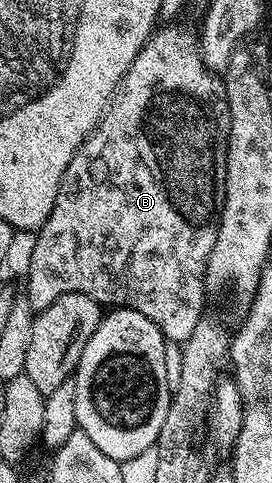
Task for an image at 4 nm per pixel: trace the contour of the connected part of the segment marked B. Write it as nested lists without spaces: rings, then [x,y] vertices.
[[[161,25],[150,35],[149,40],[139,49],[135,61],[131,61],[131,69],[119,81],[116,93],[110,97],[97,126],[85,138],[83,145],[71,157],[71,165],[67,165],[67,173],[63,173],[63,181],[59,185],[59,193],[55,197],[55,205],[41,227],[36,228],[37,240],[32,254],[31,277],[49,277],[51,297],[58,298],[67,293],[83,293],[95,302],[108,305],[110,308],[130,307],[143,317],[151,320],[164,333],[170,344],[183,345],[191,333],[195,333],[195,325],[203,318],[201,311],[205,307],[207,292],[205,289],[205,266],[211,249],[215,249],[215,239],[219,233],[221,214],[225,204],[225,186],[227,185],[227,153],[229,152],[229,134],[231,133],[231,113],[227,105],[225,84],[220,74],[207,69],[201,60],[201,45],[196,30],[189,27],[173,27],[177,25]]]

